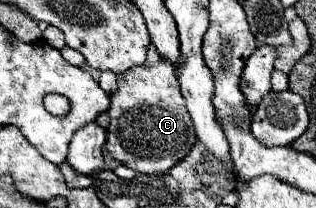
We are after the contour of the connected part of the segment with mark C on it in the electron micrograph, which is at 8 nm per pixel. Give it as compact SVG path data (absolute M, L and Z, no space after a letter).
M148 46L146 62L132 66L118 76L118 90L110 98L110 128L108 152L128 168L142 174L160 174L170 170L182 156L186 156L196 140L190 114L180 94L176 68L164 60L156 46Z

